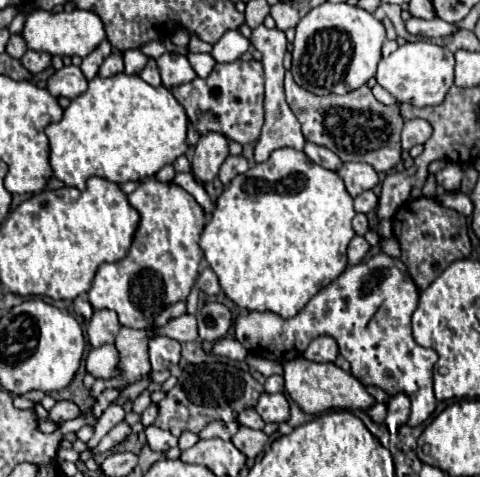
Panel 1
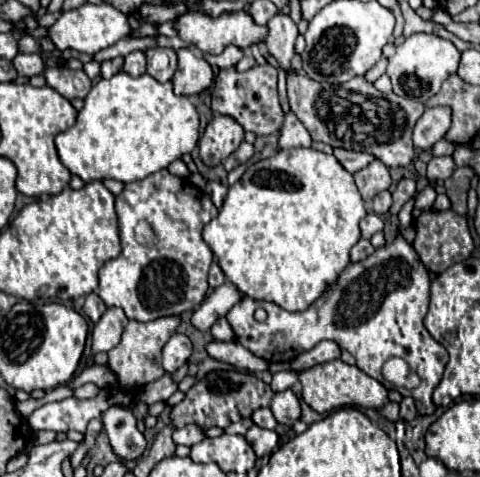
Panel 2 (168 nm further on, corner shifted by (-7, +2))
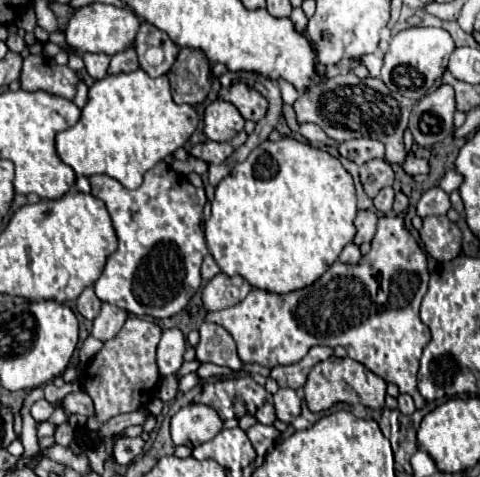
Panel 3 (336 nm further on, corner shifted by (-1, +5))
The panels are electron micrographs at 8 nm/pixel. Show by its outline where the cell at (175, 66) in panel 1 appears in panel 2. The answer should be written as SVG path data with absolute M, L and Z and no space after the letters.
M177 50L177 70L173 76L173 88L177 94L195 96L201 94L213 80L211 66L195 50Z

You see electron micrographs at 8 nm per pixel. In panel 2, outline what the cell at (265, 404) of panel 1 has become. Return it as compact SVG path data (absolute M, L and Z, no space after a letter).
M283 390L277 392L271 400L271 412L275 416L275 420L279 424L291 426L295 420L299 420L301 416L301 406L299 406L299 398L291 392L291 390Z

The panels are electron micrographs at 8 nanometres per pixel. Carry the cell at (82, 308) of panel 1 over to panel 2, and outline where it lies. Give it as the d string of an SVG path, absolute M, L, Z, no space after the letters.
M89 294L87 300L85 300L83 310L85 310L85 314L89 316L91 322L97 322L101 318L101 314L107 310L107 306L103 304L103 300L97 294Z

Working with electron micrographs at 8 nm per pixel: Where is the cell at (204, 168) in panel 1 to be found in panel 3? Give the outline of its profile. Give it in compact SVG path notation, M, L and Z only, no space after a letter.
M215 99L205 109L205 135L211 141L229 141L245 125L243 115L229 101Z

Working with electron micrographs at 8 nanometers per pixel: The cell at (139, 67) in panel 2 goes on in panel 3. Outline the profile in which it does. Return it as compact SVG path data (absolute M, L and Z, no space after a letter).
M125 49L111 57L111 65L109 65L107 73L113 75L113 73L123 73L123 71L135 71L135 69L139 69L137 53L135 53L135 49Z

